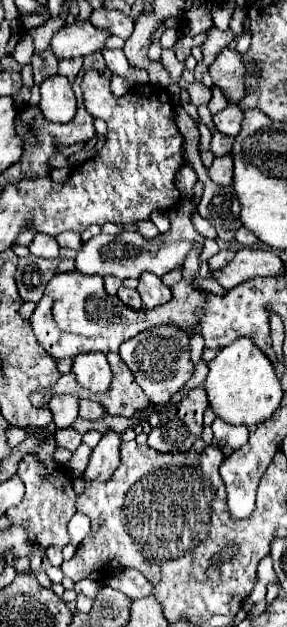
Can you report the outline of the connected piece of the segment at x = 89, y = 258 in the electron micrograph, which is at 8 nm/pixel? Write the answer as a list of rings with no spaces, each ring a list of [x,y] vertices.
[[[182,200],[176,208],[170,210],[170,230],[164,234],[158,234],[156,238],[148,240],[134,232],[120,232],[120,234],[98,234],[84,242],[76,256],[76,268],[82,274],[98,274],[98,276],[118,276],[118,278],[140,278],[142,272],[152,272],[158,278],[162,278],[166,272],[176,270],[186,260],[192,246],[204,244],[204,238],[194,230],[190,218],[194,214],[192,202]]]

